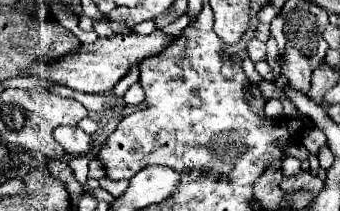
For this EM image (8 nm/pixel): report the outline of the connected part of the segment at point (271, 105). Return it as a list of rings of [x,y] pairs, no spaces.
[[[270,99],[265,103],[264,112],[268,118],[280,118],[283,113],[282,103],[278,99]]]

